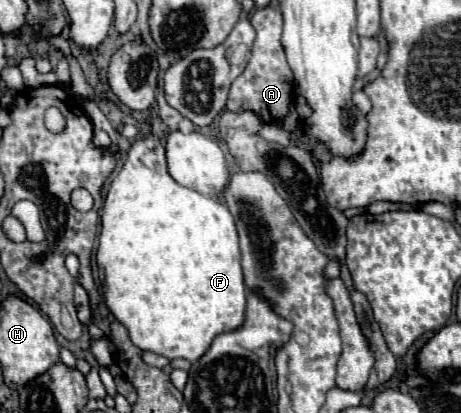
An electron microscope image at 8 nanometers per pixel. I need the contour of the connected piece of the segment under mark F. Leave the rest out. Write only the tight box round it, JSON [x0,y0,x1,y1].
[96,133,246,361]

